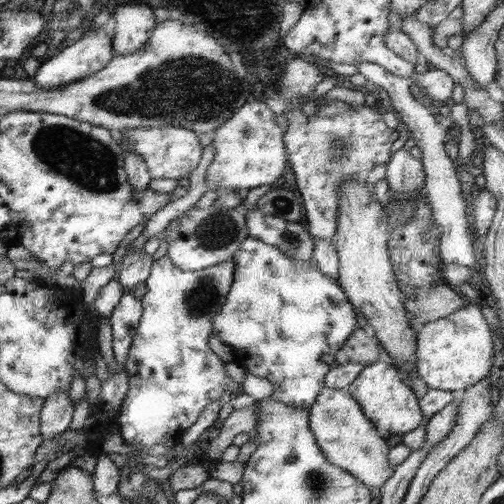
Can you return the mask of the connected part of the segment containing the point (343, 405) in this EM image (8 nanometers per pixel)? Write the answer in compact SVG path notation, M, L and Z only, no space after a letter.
M325 386L309 408L309 426L320 451L330 464L348 471L375 496L380 494L378 490L395 471L388 460L391 448L386 444L387 440L379 436L375 424L364 414L362 407L350 393Z

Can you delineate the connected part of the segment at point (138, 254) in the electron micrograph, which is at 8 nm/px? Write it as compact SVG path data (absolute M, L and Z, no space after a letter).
M128 248L126 254L118 265L117 281L123 286L124 294L132 294L136 284L144 282L151 273L152 257L144 249Z

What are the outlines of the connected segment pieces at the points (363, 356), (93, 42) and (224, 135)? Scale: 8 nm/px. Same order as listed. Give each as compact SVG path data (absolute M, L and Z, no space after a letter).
M359 327L337 352L335 362L339 365L347 363L370 365L379 361L381 349L381 344L375 336L369 335L366 328Z
M100 27L99 29L88 31L81 36L81 39L62 48L56 55L52 56L47 61L43 61L36 75L34 75L33 81L39 87L50 90L59 86L78 82L80 79L102 70L113 59L112 50L113 44L106 30Z
M248 100L212 133L216 154L205 177L208 188L247 192L264 184L272 185L282 176L288 164L284 133L284 128L274 121L271 106L264 102Z

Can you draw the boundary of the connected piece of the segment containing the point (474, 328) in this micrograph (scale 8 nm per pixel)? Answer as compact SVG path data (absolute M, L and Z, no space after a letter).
M478 305L465 306L440 320L428 322L417 334L415 356L418 377L429 388L457 394L474 386L486 379L493 367L492 334Z

